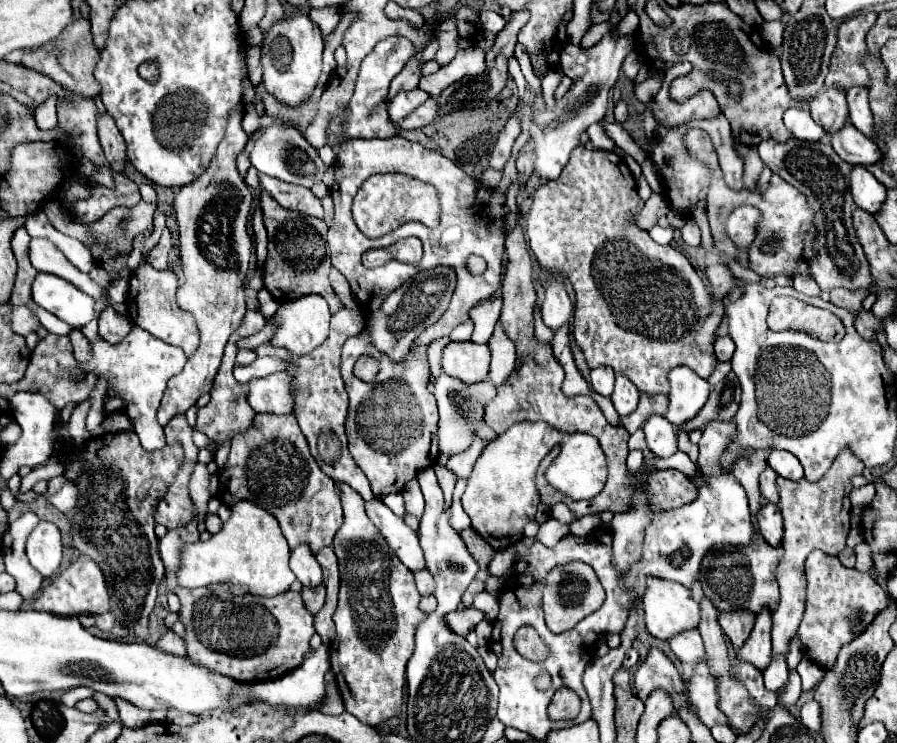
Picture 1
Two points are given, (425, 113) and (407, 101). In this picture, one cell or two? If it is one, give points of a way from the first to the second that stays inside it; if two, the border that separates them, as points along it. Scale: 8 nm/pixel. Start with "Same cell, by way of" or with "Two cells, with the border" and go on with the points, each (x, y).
Two cells, with the border (398, 125), (407, 116), (414, 113), (430, 97)

